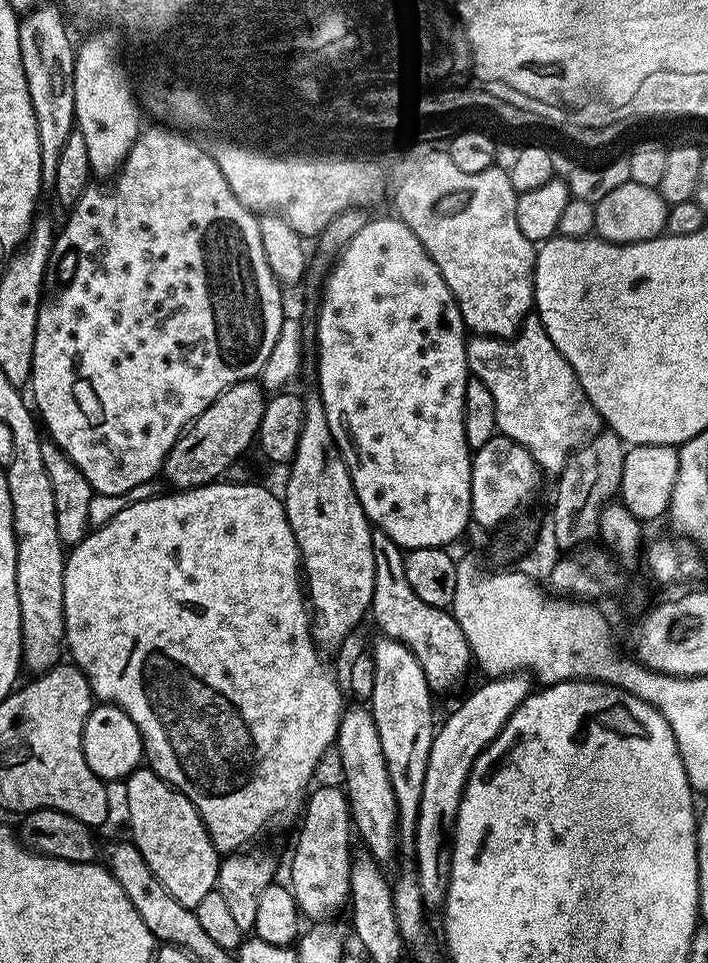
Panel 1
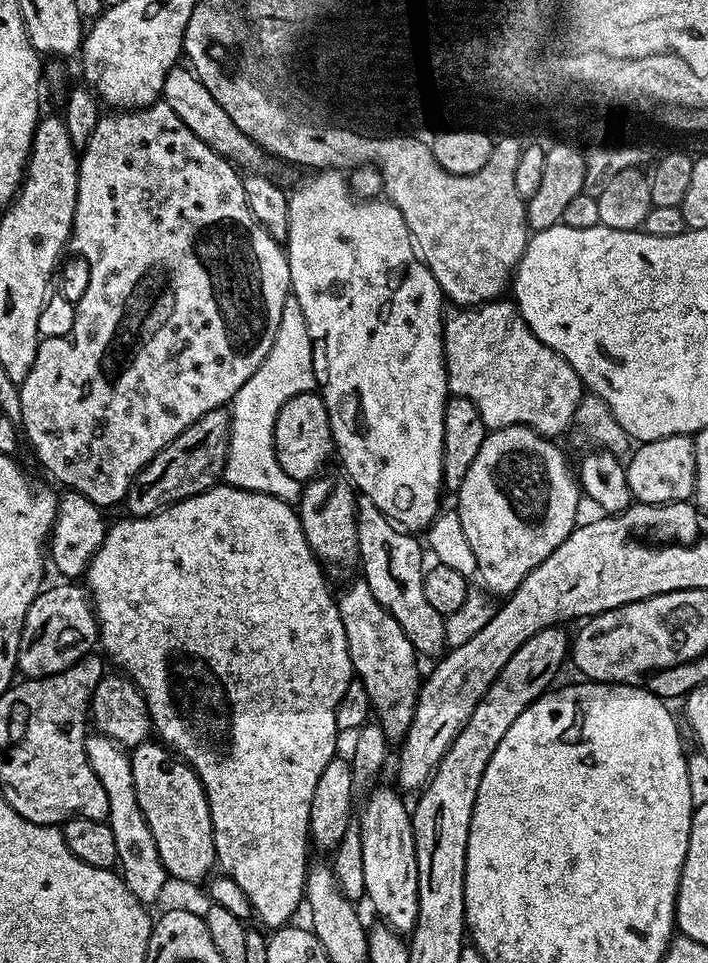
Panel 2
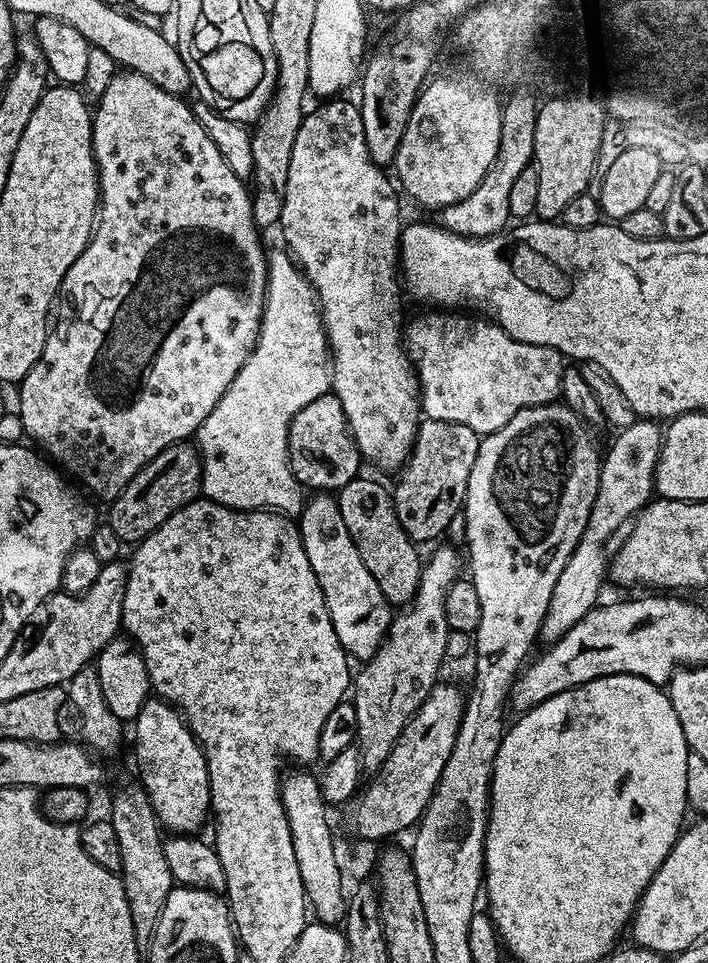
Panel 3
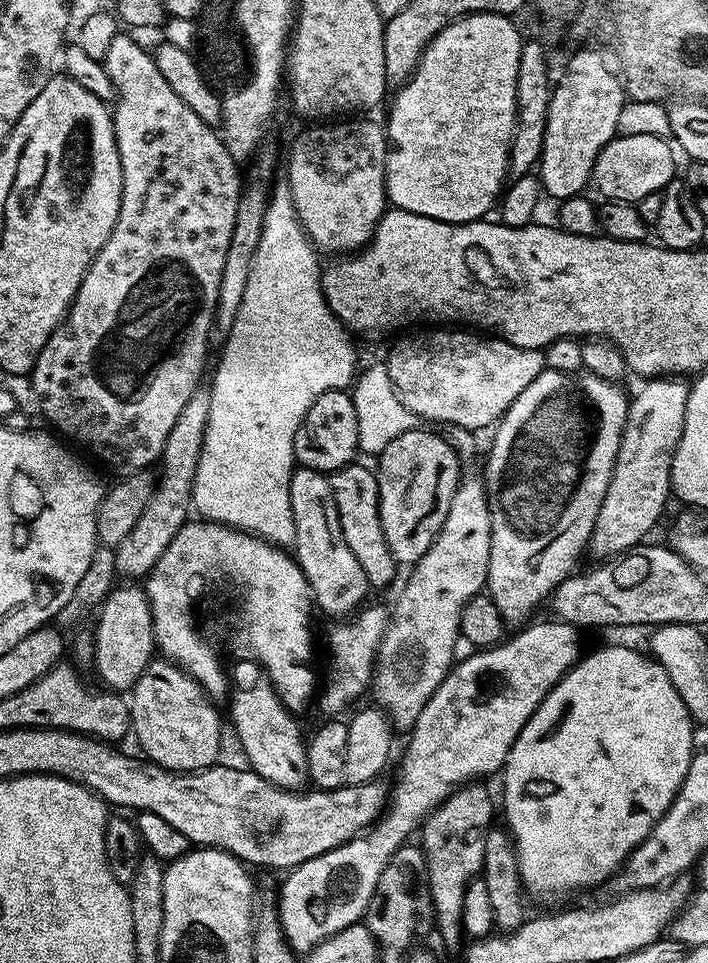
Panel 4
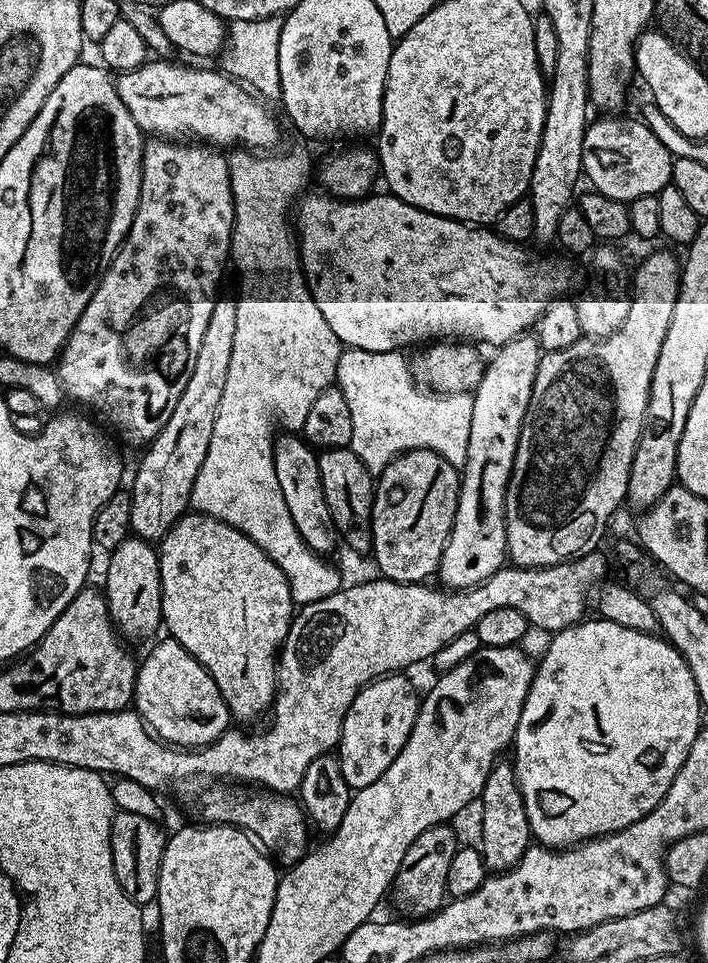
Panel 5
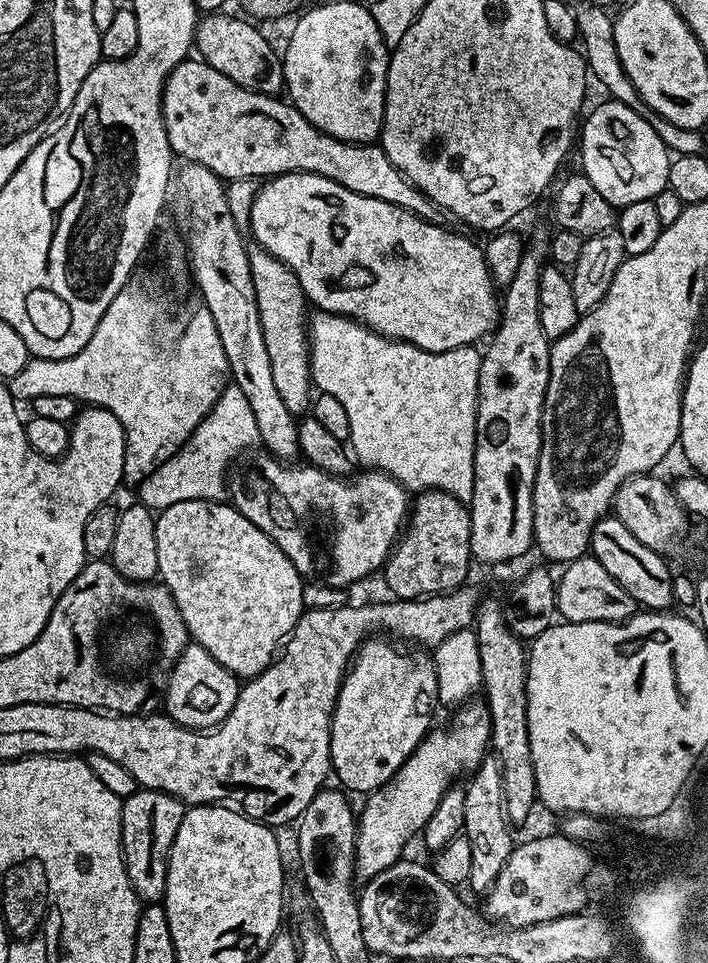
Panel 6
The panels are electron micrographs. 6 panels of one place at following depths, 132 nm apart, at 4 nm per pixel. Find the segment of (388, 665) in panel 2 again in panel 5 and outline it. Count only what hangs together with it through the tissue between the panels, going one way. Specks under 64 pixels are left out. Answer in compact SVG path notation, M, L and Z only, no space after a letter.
M280 435L275 437L272 457L274 474L278 474L278 490L282 490L282 498L286 498L286 510L290 510L290 518L294 518L294 526L298 526L298 534L302 534L306 546L310 546L314 553L328 554L324 552L333 547L332 552L337 547L338 533L326 506L326 494L322 494L322 474L318 474L317 449L299 435Z

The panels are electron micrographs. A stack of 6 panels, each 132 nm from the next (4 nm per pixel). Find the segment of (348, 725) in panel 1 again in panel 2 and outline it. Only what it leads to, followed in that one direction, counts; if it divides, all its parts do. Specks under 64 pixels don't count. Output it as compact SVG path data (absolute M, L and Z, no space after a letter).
M373 787L367 793L364 809L358 812L362 871L366 873L364 894L367 903L372 903L373 910L380 915L379 919L393 932L410 934L418 918L418 858L412 833L412 813L409 805L404 805L405 797L395 787L380 787Z

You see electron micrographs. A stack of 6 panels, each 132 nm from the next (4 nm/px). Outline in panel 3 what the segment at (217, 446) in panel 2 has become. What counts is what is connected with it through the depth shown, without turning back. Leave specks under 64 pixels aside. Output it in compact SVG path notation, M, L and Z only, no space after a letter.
M192 442L171 444L169 448L162 450L162 454L158 454L158 458L154 458L142 470L138 470L138 474L134 474L134 478L130 478L128 485L111 501L109 508L112 509L108 512L108 524L118 539L125 540L129 546L135 546L141 540L145 540L155 528L162 526L162 522L166 522L166 518L170 518L172 512L177 512L191 500L197 499L201 492L200 454L197 445Z

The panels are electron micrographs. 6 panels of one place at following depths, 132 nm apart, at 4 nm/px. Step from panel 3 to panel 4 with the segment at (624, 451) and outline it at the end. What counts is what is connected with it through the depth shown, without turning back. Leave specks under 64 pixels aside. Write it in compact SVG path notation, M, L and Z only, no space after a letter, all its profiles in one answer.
M671 376L648 378L643 381L644 389L631 397L610 486L606 486L606 498L602 498L592 536L588 539L588 548L596 558L619 556L645 543L649 539L648 531L659 522L670 501L672 459L686 422L689 385L684 382Z

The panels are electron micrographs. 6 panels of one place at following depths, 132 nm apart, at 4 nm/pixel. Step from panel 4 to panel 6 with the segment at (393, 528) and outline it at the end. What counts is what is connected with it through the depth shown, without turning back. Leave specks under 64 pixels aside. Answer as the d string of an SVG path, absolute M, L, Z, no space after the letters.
M416 486L407 495L404 518L381 567L386 582L397 594L423 593L456 584L462 576L460 568L465 567L467 499L443 486Z

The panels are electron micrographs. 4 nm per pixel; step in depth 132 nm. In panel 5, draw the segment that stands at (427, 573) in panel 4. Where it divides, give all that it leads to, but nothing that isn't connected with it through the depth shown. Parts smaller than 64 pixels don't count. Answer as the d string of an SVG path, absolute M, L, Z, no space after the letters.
M525 334L514 337L509 344L499 345L497 352L500 353L492 361L490 359L487 361L482 378L471 393L470 446L466 446L466 462L460 477L460 497L458 498L458 510L454 514L454 526L448 535L438 569L439 583L448 590L478 586L506 564L508 554L506 522L504 521L506 490L514 466L514 454L518 450L522 422L530 406L530 394L534 386L534 378L538 374L542 349L535 335Z

